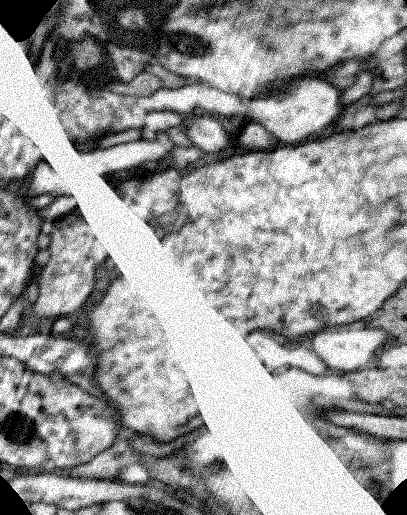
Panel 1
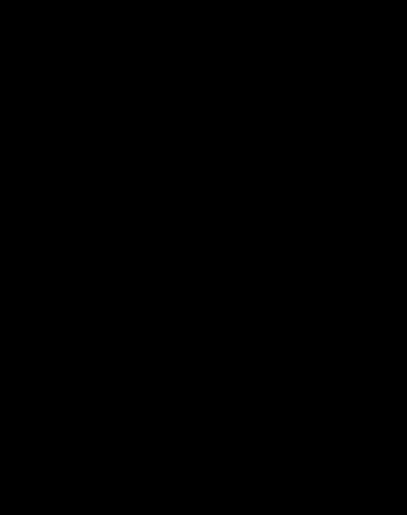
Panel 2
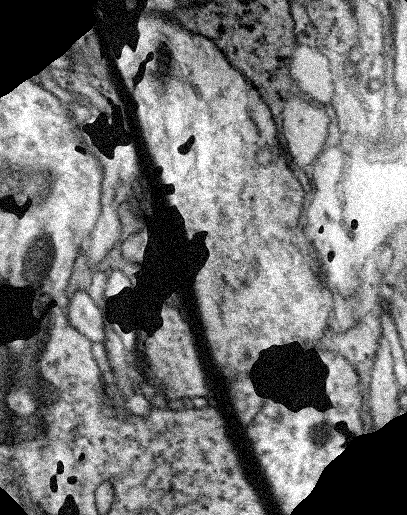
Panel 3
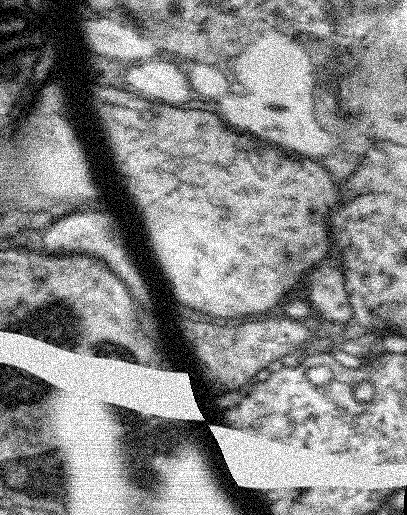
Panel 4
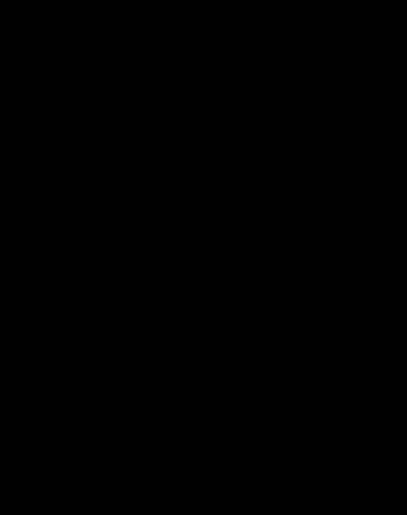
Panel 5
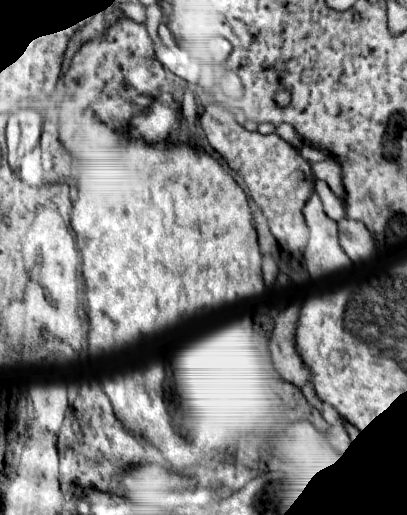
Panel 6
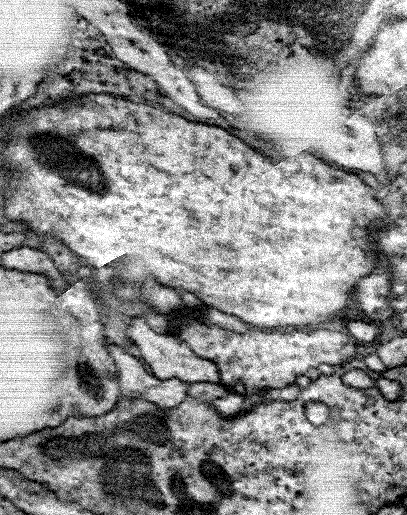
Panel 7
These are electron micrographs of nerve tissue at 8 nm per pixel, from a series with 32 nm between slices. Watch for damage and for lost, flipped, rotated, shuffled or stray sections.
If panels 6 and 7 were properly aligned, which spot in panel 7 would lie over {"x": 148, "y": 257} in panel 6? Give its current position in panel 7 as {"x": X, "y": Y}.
{"x": 287, "y": 218}

